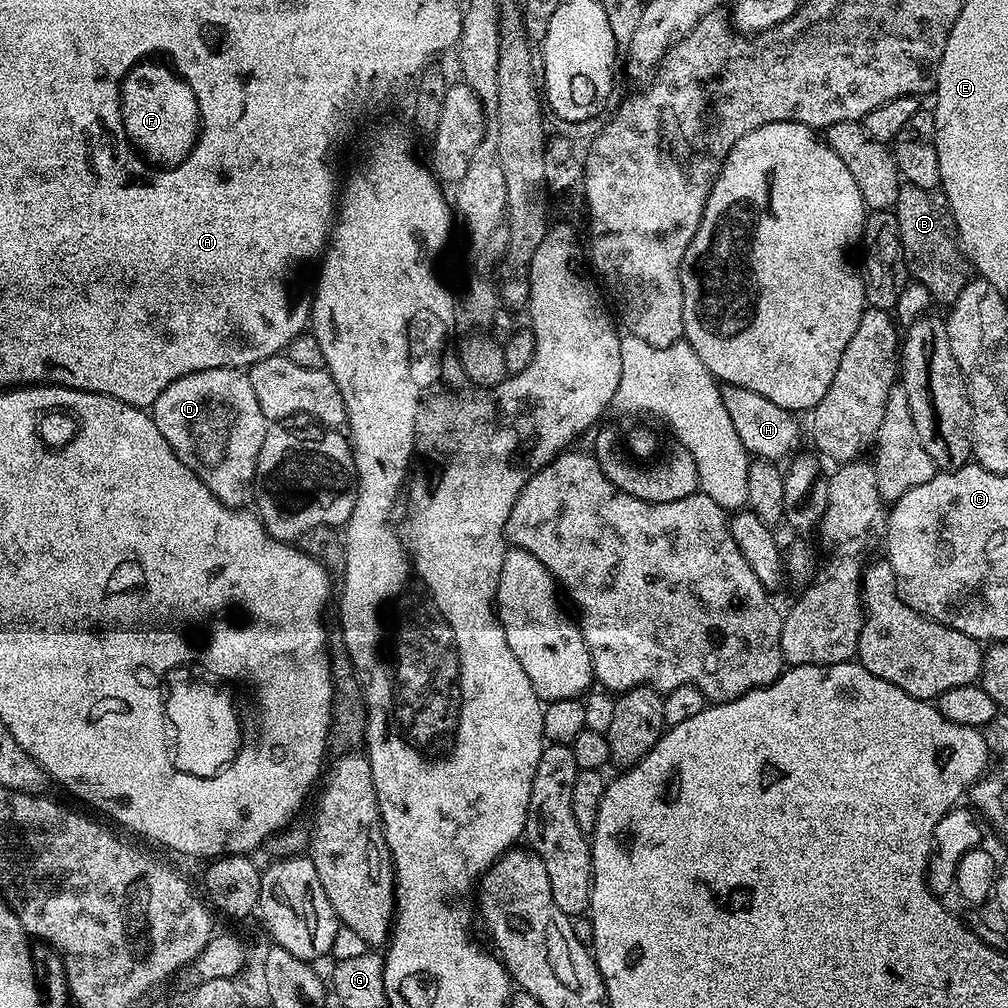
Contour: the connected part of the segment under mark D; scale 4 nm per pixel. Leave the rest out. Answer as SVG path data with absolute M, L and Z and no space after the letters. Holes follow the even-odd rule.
M215 368L202 370L194 374L186 374L186 378L178 378L150 406L152 421L158 426L162 438L170 442L176 456L194 473L209 490L229 506L240 506L244 499L249 499L250 485L256 478L256 459L258 450L262 450L262 438L266 431L266 421L258 406L258 398L254 398L254 390L250 390L250 382L243 371L235 368ZM204 436L208 440L216 440L224 436L224 445L217 456L196 456L200 452L200 443Z

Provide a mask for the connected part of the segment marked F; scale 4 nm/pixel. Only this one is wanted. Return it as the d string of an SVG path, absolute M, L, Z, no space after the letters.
M154 61L136 64L121 84L121 129L128 142L149 163L162 168L176 167L192 151L199 136L197 96L169 65Z

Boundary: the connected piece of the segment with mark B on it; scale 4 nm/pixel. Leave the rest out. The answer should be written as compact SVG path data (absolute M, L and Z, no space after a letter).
M908 184L901 187L894 211L911 279L921 284L935 303L937 300L943 306L952 305L969 282L970 261L960 247L952 223L952 212L948 209L948 200L943 191L922 190Z

